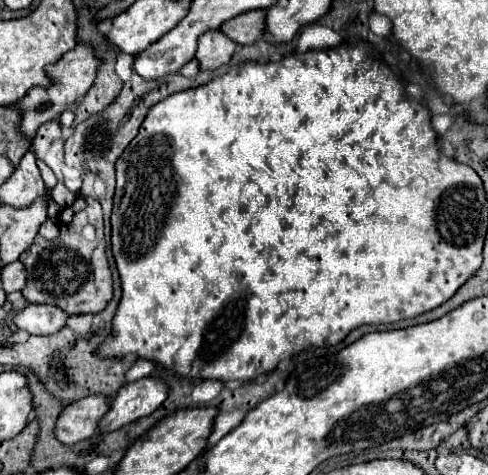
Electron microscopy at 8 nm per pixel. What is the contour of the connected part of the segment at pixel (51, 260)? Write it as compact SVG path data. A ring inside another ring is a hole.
M78 195L72 205L62 209L58 229L60 235L54 241L36 237L30 249L20 255L28 275L22 295L30 303L54 305L68 315L96 315L112 299L112 273L106 261L106 239L100 203L92 197Z

